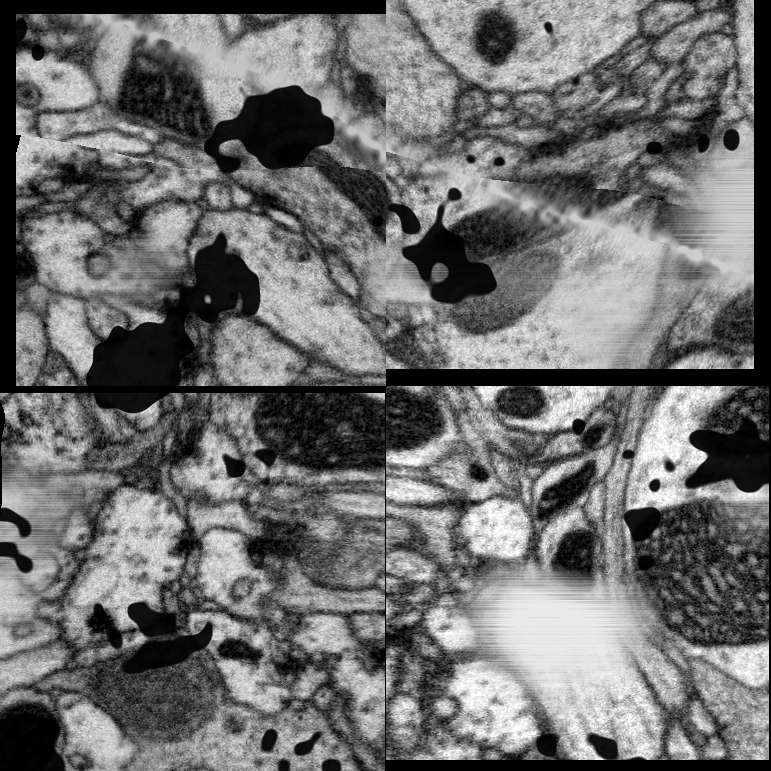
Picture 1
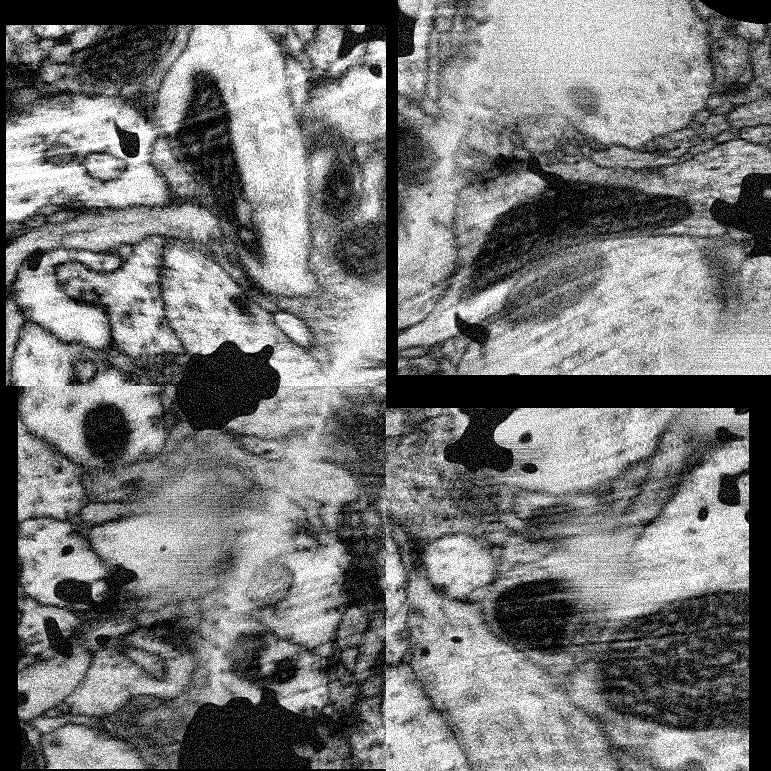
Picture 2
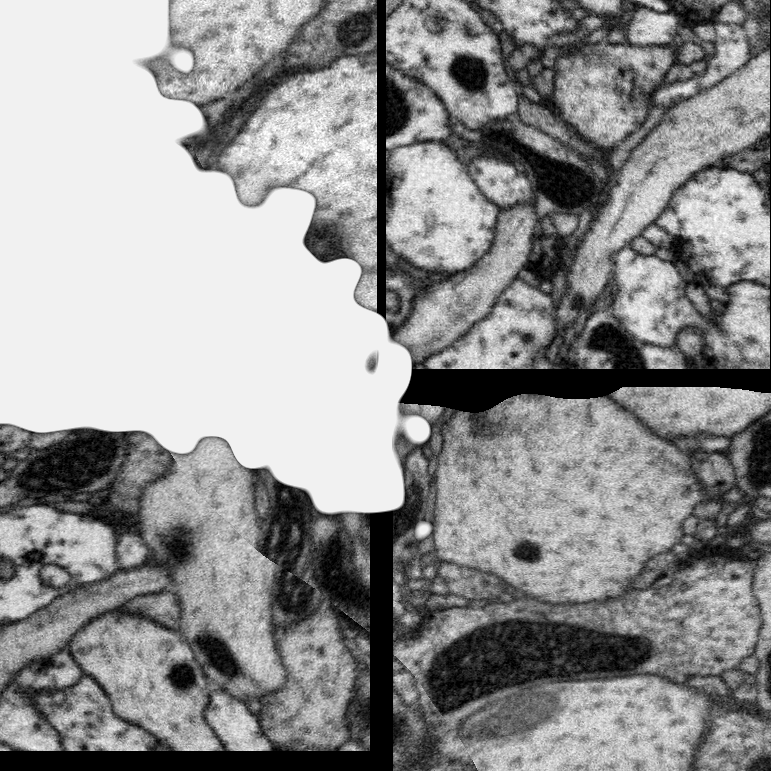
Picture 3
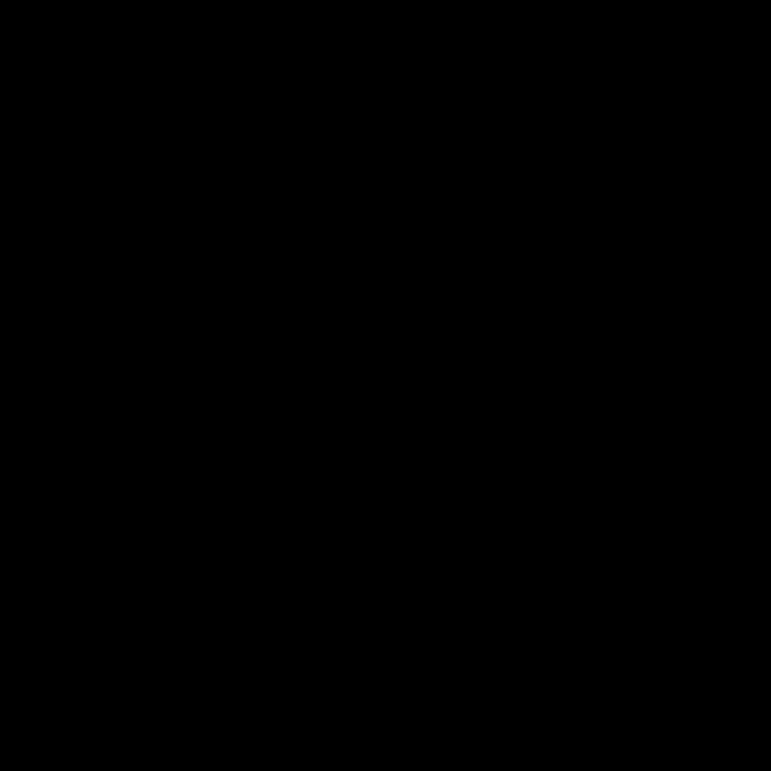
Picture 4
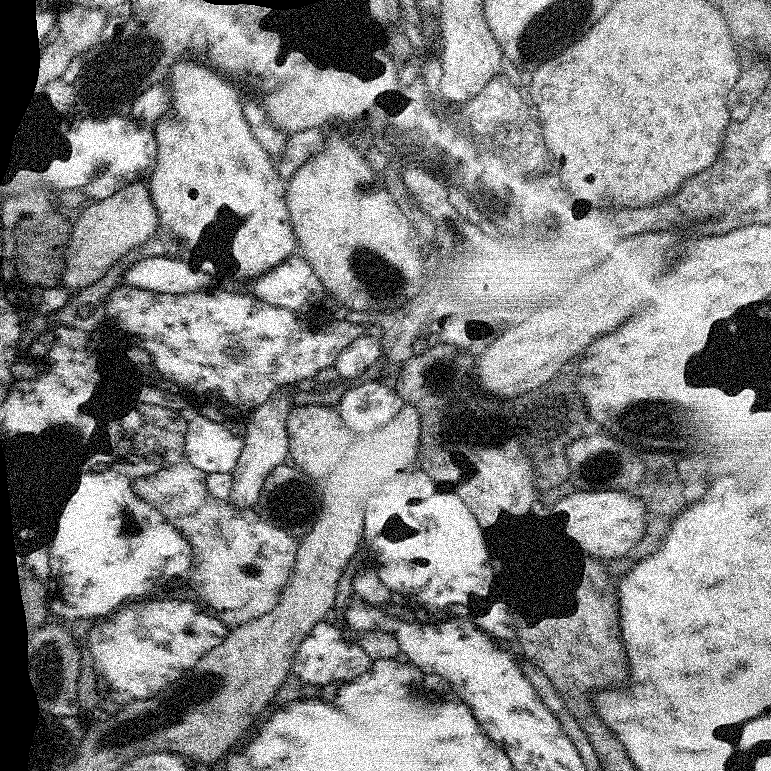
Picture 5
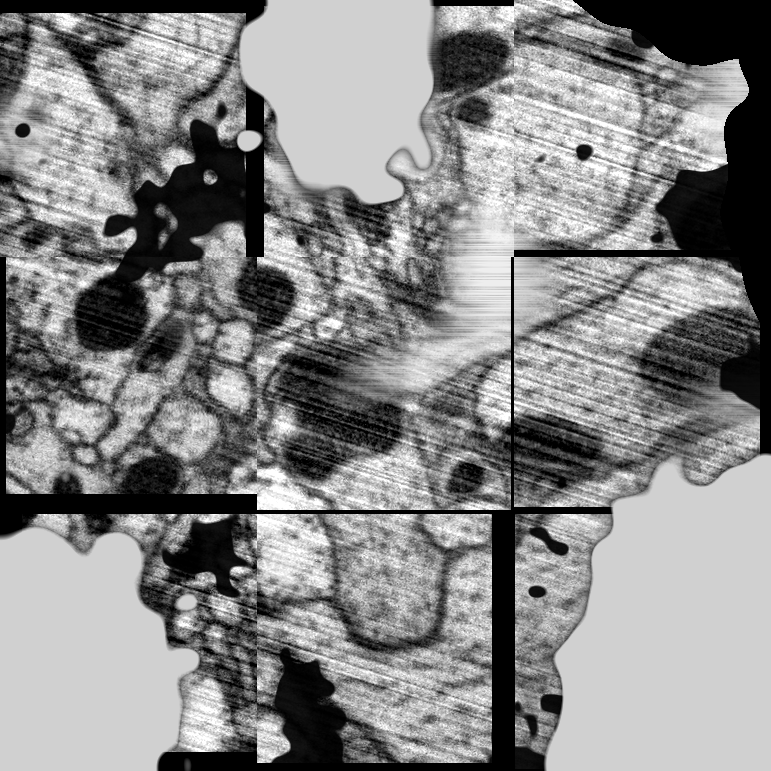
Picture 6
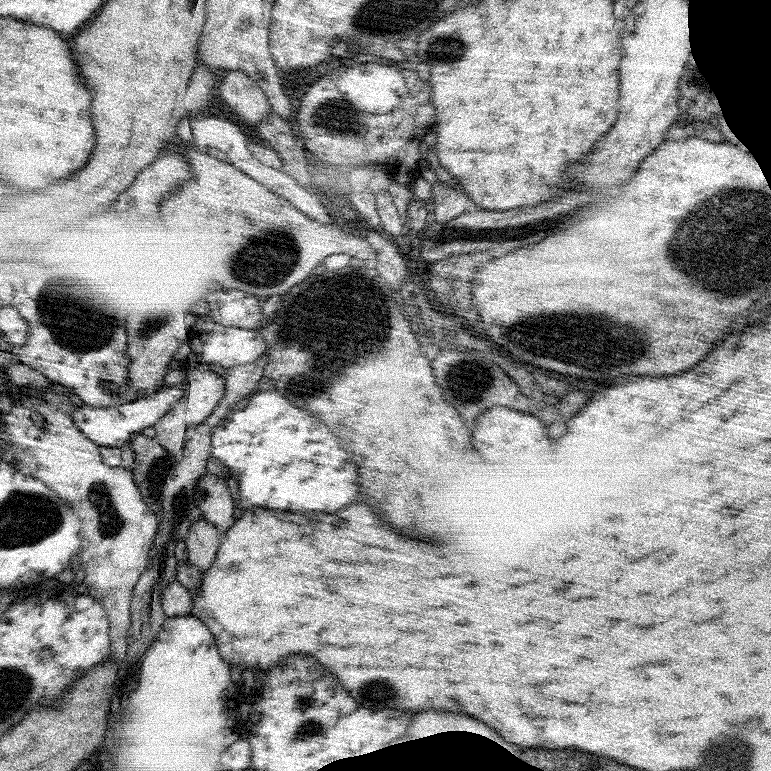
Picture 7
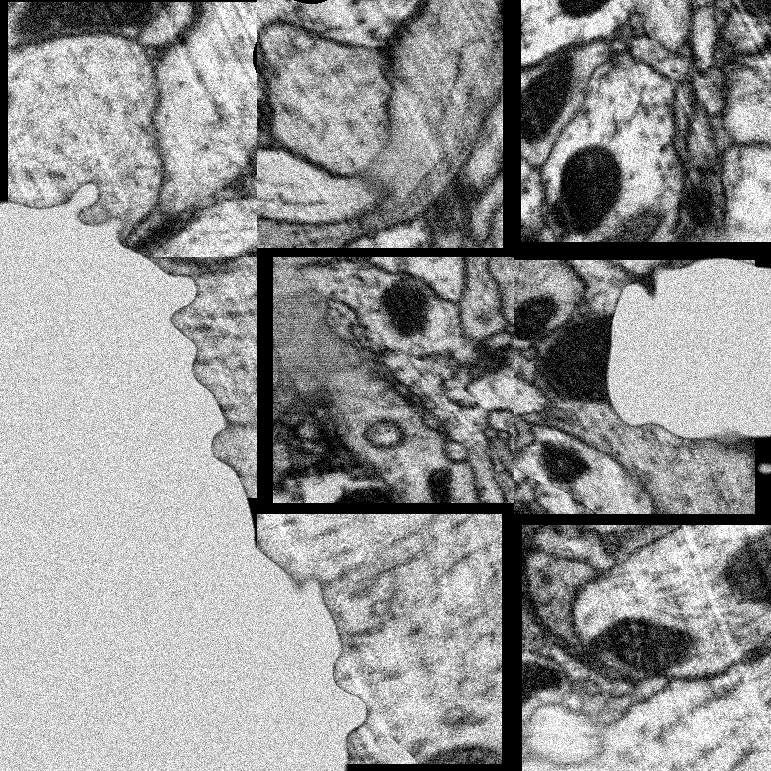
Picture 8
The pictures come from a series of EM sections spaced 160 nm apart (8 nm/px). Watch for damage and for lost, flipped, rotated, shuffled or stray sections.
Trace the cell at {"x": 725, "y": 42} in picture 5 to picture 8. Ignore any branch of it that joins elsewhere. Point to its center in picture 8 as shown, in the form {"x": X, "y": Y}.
{"x": 68, "y": 160}

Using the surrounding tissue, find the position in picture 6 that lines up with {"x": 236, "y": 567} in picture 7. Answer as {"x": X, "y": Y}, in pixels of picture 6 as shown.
{"x": 249, "y": 623}

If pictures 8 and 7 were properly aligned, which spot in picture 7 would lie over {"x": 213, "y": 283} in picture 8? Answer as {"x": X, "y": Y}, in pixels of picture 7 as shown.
{"x": 431, "y": 531}

